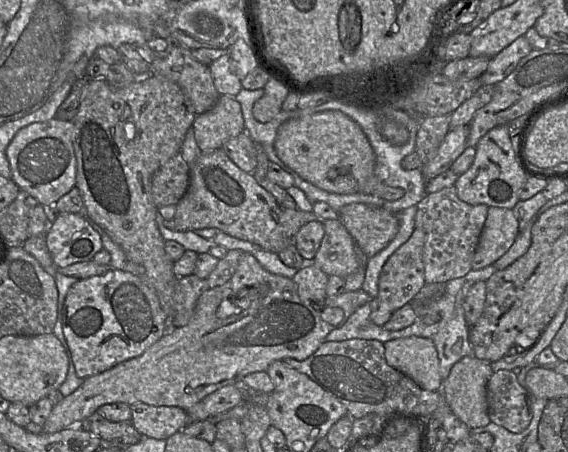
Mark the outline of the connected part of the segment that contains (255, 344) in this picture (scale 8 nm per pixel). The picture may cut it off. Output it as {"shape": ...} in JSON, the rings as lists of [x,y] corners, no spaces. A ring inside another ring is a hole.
{"shape":[[[243,252],[232,278],[221,286],[208,289],[199,297],[188,324],[167,330],[142,355],[84,379],[73,393],[53,406],[51,414],[42,426],[42,432],[52,434],[77,426],[105,404],[144,403],[153,406],[175,406],[188,411],[206,396],[226,385],[241,387],[242,379],[248,374],[267,372],[269,365],[274,361],[286,358],[306,360],[326,341],[331,331],[340,328],[358,308],[371,300],[363,289],[332,297],[326,296],[319,301],[302,300],[292,279],[268,272],[251,253]],[[224,300],[233,300],[236,308],[234,316],[221,319],[217,316],[217,309]]]}

